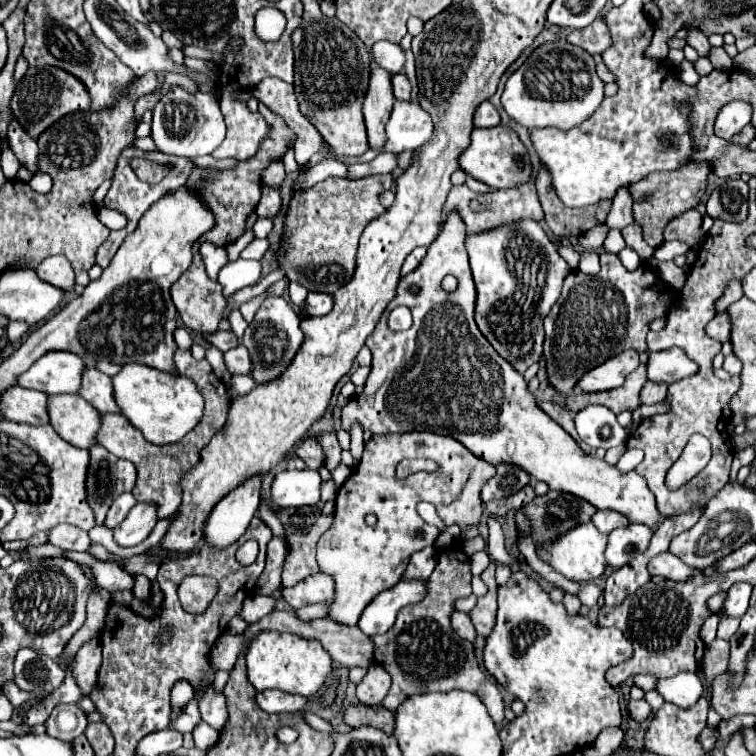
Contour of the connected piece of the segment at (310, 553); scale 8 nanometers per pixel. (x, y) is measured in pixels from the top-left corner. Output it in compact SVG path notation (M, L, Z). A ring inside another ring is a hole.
M319 517L315 527L309 533L305 535L297 533L287 537L293 545L293 551L287 553L287 559L283 565L283 587L297 585L303 577L319 571L319 565L315 559L315 545L319 537L329 529L329 525L331 525L331 517Z

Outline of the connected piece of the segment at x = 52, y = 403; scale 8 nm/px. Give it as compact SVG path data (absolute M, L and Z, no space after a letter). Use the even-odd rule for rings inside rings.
M63 393L47 399L51 427L61 439L75 447L89 449L95 445L95 433L99 429L99 411L95 411L81 395Z

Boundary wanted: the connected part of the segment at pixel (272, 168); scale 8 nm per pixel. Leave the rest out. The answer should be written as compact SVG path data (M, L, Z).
M283 159L279 161L271 161L271 165L267 165L267 169L263 169L263 177L261 177L267 185L271 187L279 187L281 181L285 179L285 165Z

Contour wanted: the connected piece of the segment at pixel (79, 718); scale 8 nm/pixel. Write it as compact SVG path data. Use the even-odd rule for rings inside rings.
M59 705L53 709L45 725L48 735L59 737L63 741L73 741L77 735L81 735L85 731L87 717L77 705ZM65 713L75 713L75 721L73 721L75 725L71 725L71 717L65 717Z

